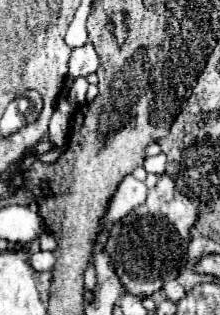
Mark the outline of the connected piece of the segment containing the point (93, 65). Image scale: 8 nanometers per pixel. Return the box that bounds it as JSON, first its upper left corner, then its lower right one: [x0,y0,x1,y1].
[67,42,99,84]

